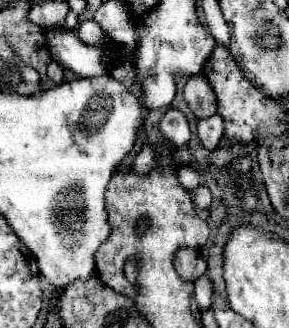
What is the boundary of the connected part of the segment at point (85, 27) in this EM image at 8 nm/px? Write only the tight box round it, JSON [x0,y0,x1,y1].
[78,20,104,46]

